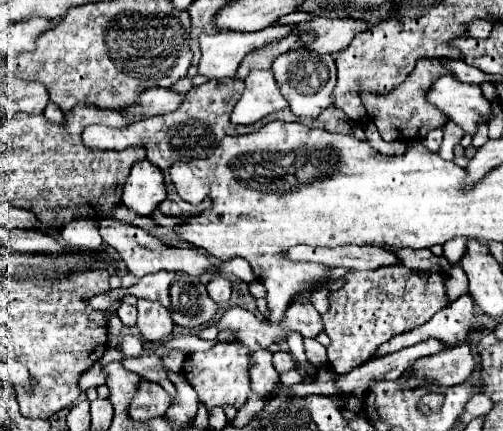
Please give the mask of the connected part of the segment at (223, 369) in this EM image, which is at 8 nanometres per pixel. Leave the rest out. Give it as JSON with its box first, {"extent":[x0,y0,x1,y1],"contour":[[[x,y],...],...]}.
{"extent":[183,342,253,410],"contour":[[[239,342],[229,344],[215,344],[207,352],[193,352],[187,354],[183,364],[183,374],[187,382],[195,388],[199,394],[199,400],[205,404],[207,410],[215,406],[231,404],[235,408],[241,408],[247,400],[247,394],[251,390],[249,386],[249,356],[253,352],[247,350],[247,346],[239,346]]]}

